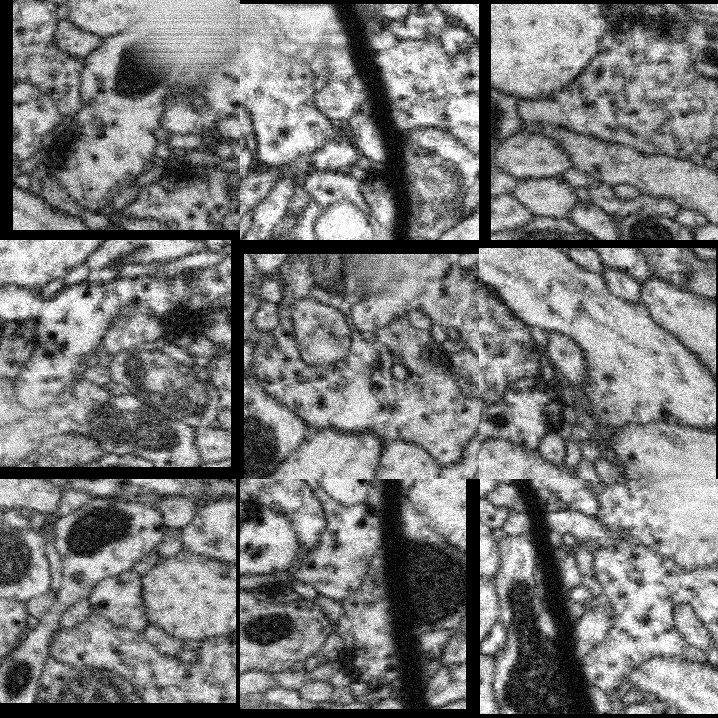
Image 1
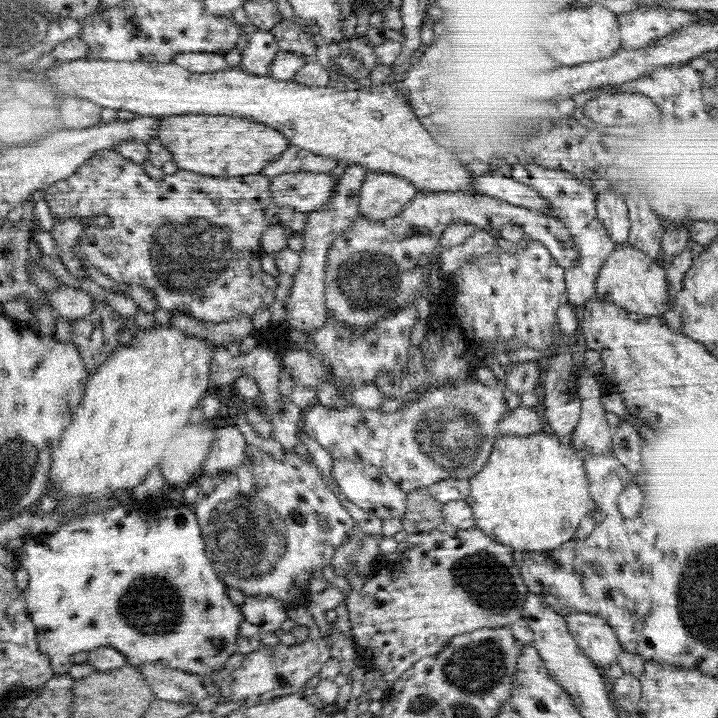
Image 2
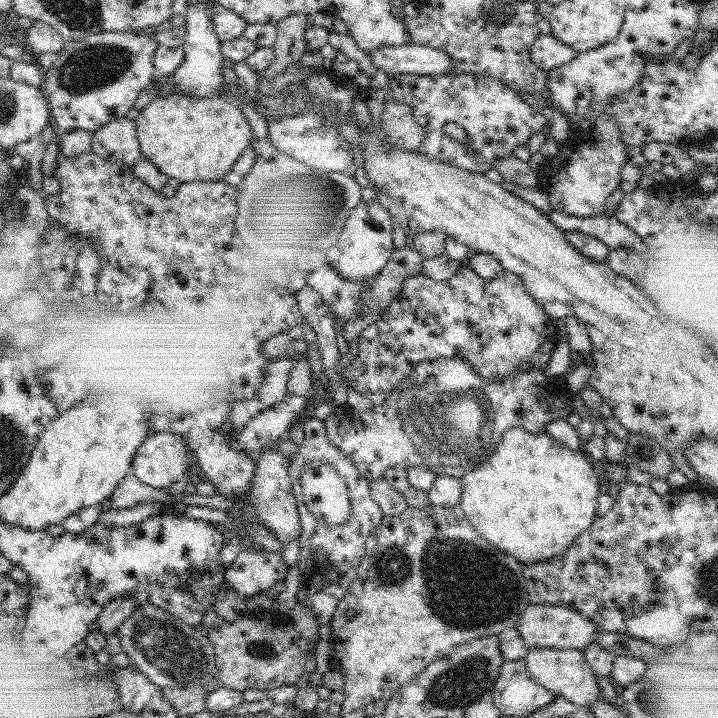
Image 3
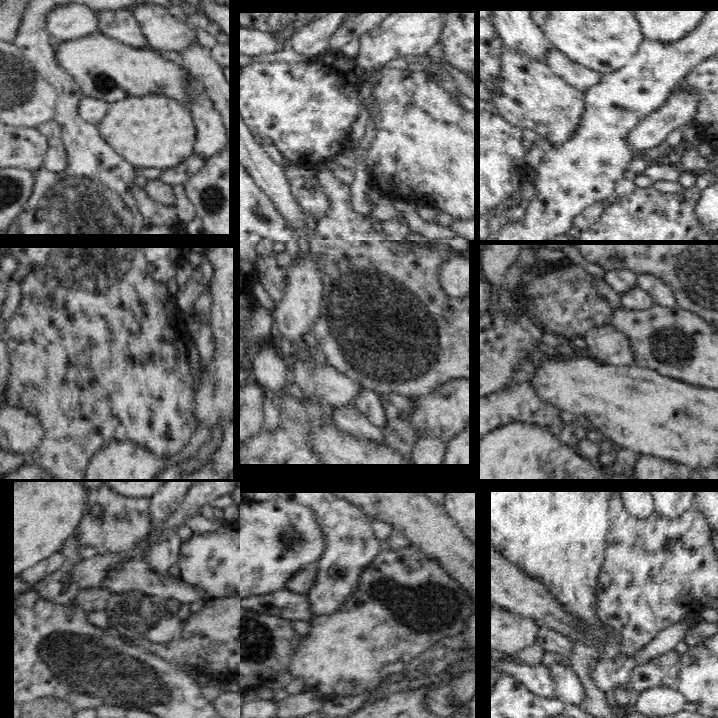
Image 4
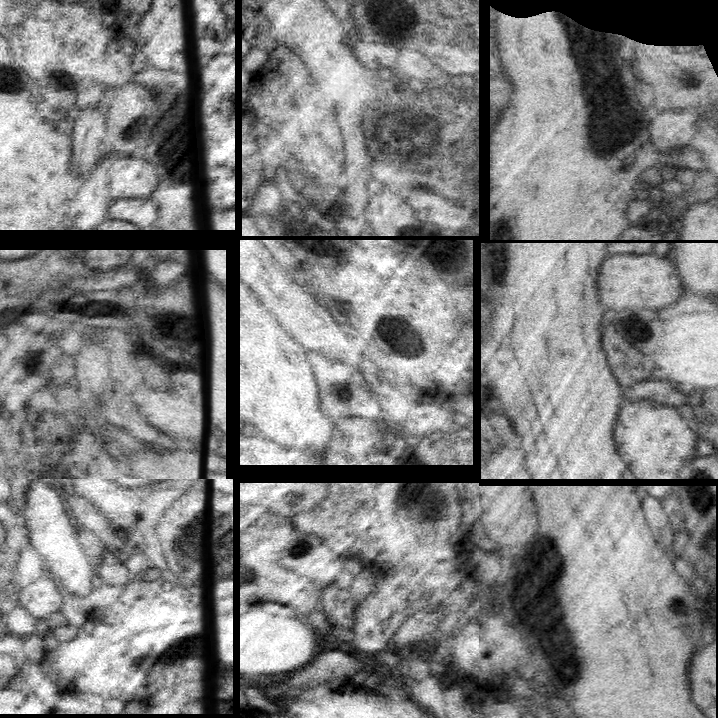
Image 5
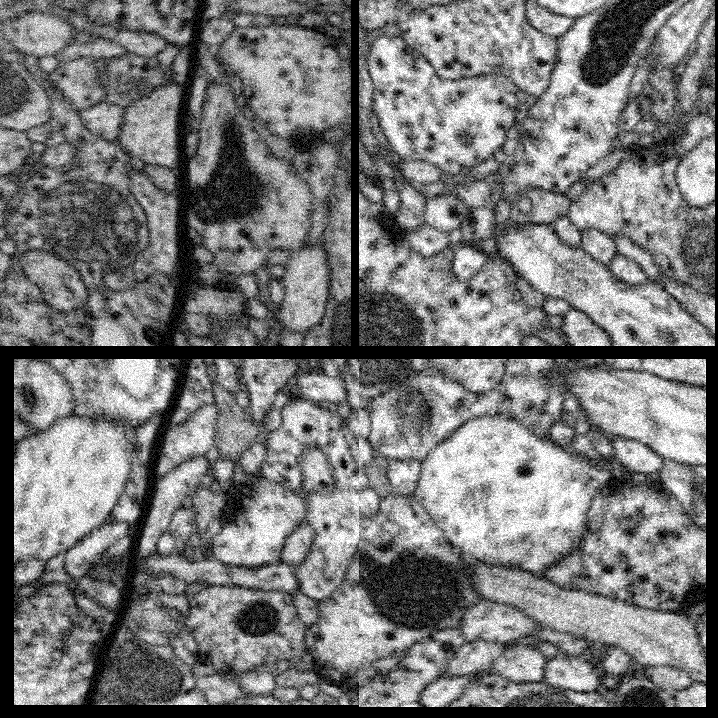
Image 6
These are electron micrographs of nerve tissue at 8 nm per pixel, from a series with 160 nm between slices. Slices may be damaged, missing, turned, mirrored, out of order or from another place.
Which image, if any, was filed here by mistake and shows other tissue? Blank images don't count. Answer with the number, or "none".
5

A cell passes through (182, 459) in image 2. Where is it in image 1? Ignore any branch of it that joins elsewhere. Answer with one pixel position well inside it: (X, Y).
(404, 469)

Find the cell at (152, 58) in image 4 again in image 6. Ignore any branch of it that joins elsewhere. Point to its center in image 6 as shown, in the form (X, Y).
(127, 78)

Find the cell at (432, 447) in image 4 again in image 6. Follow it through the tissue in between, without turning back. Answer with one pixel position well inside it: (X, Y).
(403, 474)

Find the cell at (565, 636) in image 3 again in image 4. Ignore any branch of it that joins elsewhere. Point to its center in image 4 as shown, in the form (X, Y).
(498, 630)

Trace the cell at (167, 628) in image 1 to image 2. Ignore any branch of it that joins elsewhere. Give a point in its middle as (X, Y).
(227, 147)

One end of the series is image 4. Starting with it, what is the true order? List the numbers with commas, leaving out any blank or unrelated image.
4, 6, 1, 3, 2

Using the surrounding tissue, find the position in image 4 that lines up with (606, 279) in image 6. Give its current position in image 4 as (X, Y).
(614, 297)

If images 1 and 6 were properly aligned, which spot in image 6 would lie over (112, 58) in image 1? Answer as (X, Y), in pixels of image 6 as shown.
(578, 43)

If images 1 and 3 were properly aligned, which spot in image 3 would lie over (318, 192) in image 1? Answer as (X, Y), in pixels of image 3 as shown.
(292, 432)

